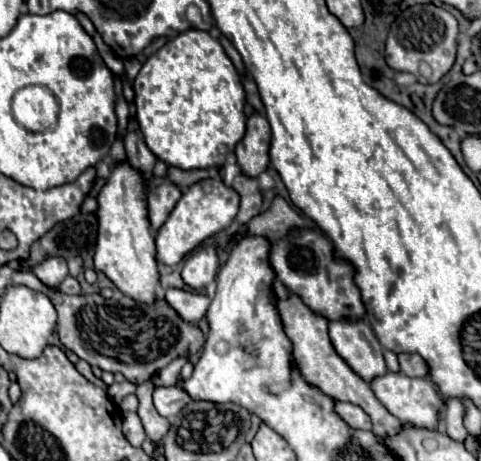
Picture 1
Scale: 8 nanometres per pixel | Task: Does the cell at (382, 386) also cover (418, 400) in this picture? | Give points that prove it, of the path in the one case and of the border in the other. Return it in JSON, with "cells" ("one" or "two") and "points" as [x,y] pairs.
{"cells":"one","points":[[387,396]]}

